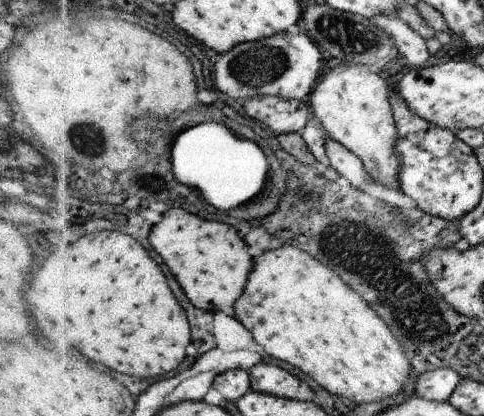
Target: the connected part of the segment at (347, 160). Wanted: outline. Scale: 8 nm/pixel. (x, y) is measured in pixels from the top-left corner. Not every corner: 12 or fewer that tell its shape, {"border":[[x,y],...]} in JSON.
{"border":[[327,137],[330,166],[359,188],[369,178],[363,161]]}

